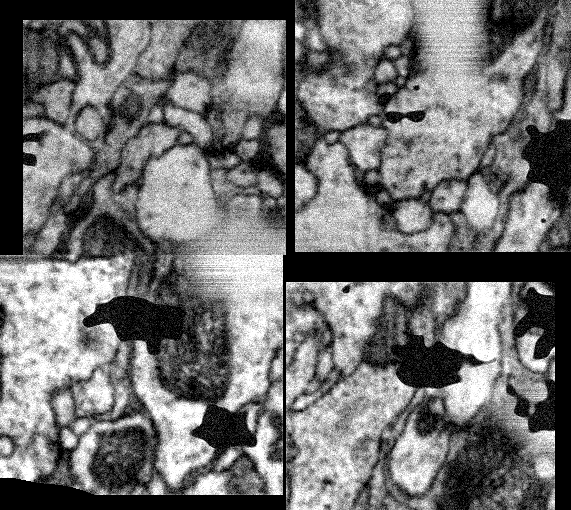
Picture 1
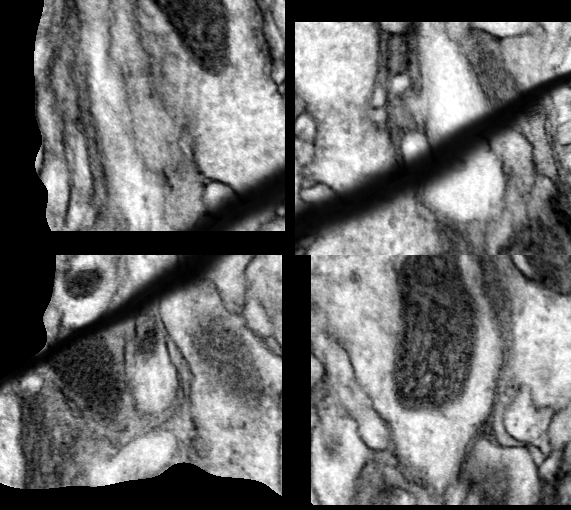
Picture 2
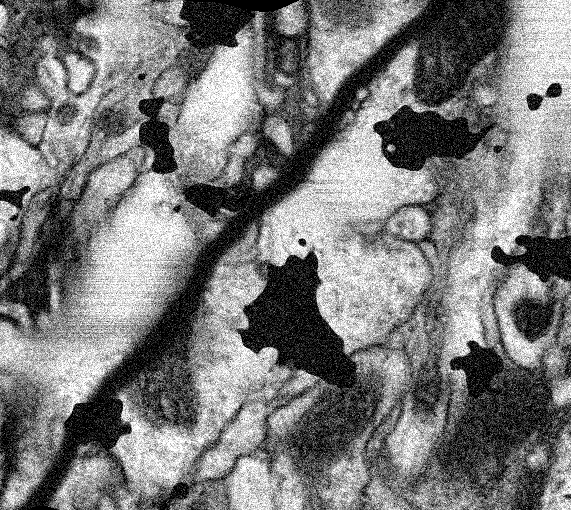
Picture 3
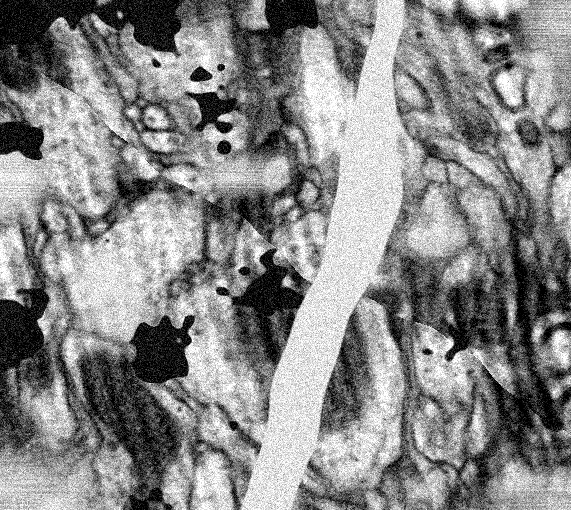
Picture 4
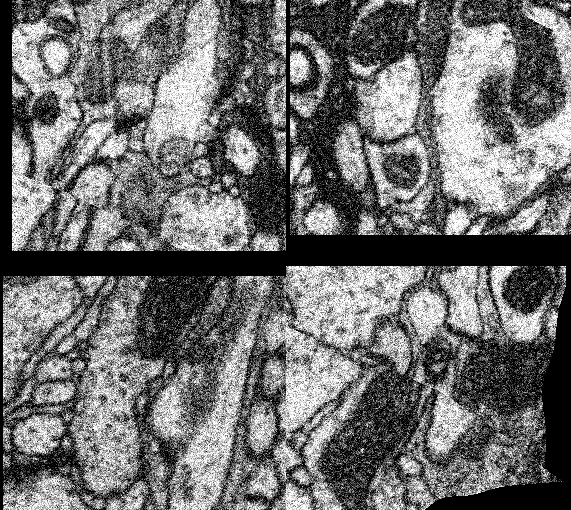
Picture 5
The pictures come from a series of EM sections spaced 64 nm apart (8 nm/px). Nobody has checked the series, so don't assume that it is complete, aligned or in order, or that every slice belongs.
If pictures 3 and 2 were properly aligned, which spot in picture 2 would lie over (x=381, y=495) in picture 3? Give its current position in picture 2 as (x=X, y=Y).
(x=174, y=426)

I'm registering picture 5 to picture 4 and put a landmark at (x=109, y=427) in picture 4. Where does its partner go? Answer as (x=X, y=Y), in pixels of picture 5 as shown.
(x=391, y=450)

